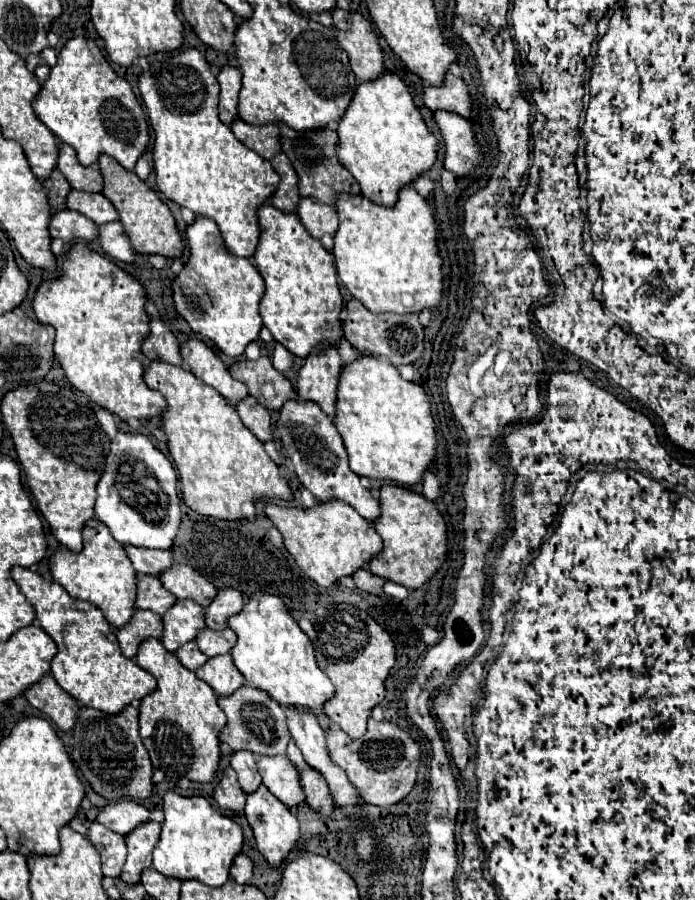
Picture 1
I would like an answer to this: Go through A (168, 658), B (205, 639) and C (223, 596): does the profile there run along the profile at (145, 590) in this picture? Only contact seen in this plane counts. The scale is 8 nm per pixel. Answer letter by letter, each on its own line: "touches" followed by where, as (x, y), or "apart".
A: apart
B: apart
C: apart

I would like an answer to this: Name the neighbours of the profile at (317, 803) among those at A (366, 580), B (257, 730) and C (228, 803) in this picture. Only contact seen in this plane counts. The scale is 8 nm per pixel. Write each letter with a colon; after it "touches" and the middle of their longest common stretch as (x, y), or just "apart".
A: apart
B: touches (287, 746)
C: apart

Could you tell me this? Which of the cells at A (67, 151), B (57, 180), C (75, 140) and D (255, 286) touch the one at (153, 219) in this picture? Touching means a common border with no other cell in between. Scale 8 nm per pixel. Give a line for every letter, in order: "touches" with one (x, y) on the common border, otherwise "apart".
A: touches (102, 176)
B: apart
C: touches (116, 160)
D: touches (184, 242)

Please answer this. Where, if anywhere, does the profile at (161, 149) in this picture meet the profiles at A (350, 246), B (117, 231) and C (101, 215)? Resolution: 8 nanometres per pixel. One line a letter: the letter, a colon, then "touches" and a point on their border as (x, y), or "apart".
A: apart
B: apart
C: apart

